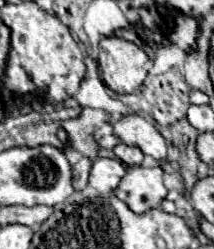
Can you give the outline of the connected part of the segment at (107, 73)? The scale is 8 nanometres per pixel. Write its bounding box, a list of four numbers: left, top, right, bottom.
[98,37,152,95]

